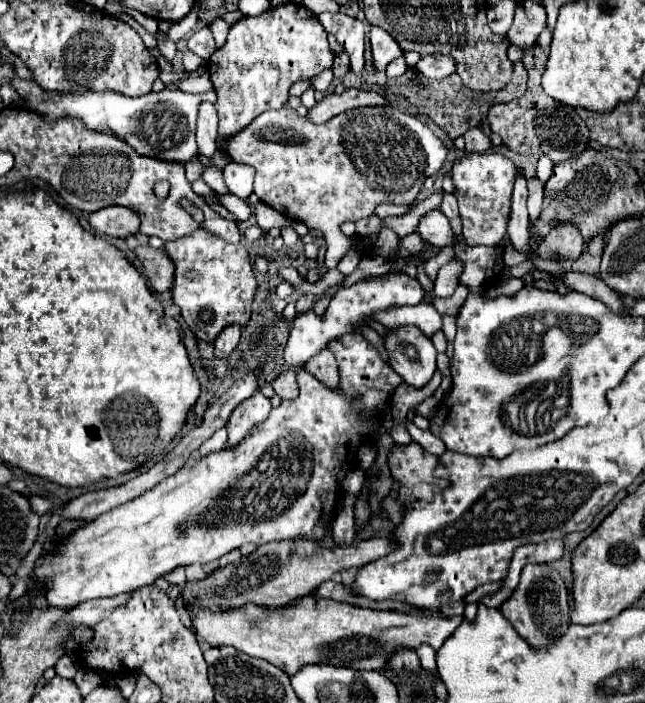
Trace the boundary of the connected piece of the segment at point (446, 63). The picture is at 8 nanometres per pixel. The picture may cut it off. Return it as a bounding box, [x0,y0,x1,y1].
[415,55,455,79]

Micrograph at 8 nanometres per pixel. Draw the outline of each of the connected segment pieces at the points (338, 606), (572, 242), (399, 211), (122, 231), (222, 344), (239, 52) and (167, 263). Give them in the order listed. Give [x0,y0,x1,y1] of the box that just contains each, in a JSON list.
[[193,595,463,675],[537,223,585,263],[375,204,405,219],[89,205,139,239],[213,323,241,359],[207,3,335,143],[135,245,175,293]]

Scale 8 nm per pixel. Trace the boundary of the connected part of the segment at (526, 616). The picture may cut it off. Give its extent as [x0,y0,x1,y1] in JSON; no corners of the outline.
[501,565,569,647]

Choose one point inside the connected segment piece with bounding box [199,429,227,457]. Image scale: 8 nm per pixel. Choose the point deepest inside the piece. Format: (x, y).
(219, 440)

